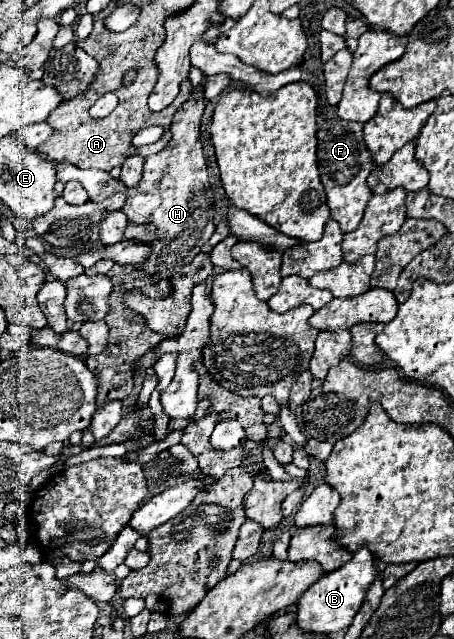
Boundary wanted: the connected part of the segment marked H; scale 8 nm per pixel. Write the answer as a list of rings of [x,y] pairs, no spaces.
[[[196,88],[188,100],[178,108],[174,114],[170,132],[172,138],[166,144],[164,150],[152,154],[146,158],[144,164],[144,176],[138,184],[138,188],[126,188],[120,180],[114,180],[104,170],[80,170],[72,164],[58,164],[58,178],[62,182],[78,180],[84,190],[88,192],[92,202],[98,202],[98,196],[104,200],[106,196],[112,196],[114,192],[122,192],[126,196],[126,204],[122,212],[136,224],[154,224],[158,228],[158,238],[152,242],[152,256],[146,264],[142,264],[142,270],[158,276],[158,278],[170,278],[180,272],[184,264],[188,264],[200,248],[208,242],[208,238],[214,232],[214,198],[208,184],[206,174],[206,160],[202,154],[202,142],[200,142],[200,120],[204,114],[204,88]]]

